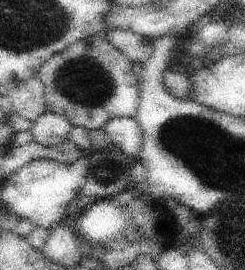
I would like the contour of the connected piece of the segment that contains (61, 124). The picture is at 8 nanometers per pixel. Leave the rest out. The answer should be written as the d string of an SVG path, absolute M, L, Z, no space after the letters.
M46 110L46 113L33 121L31 132L33 142L44 148L56 147L69 138L73 125L63 115Z

